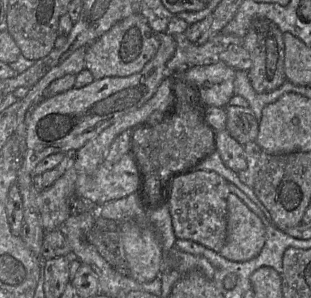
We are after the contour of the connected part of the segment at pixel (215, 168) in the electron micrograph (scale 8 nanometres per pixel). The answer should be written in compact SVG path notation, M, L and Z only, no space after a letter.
M216 148L212 153L210 153L208 156L202 159L195 166L185 168L176 177L185 175L187 173L196 170L206 170L216 172L224 179L226 179L228 182L233 183L240 190L242 190L263 211L268 220L272 220L270 212L265 207L265 205L260 201L255 192L240 180L238 173L232 171L223 163L220 154Z

